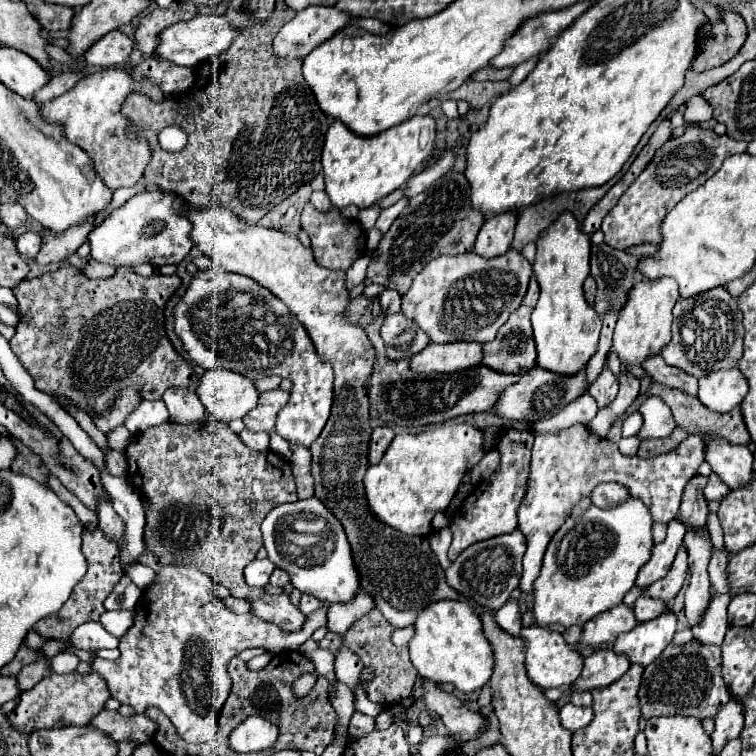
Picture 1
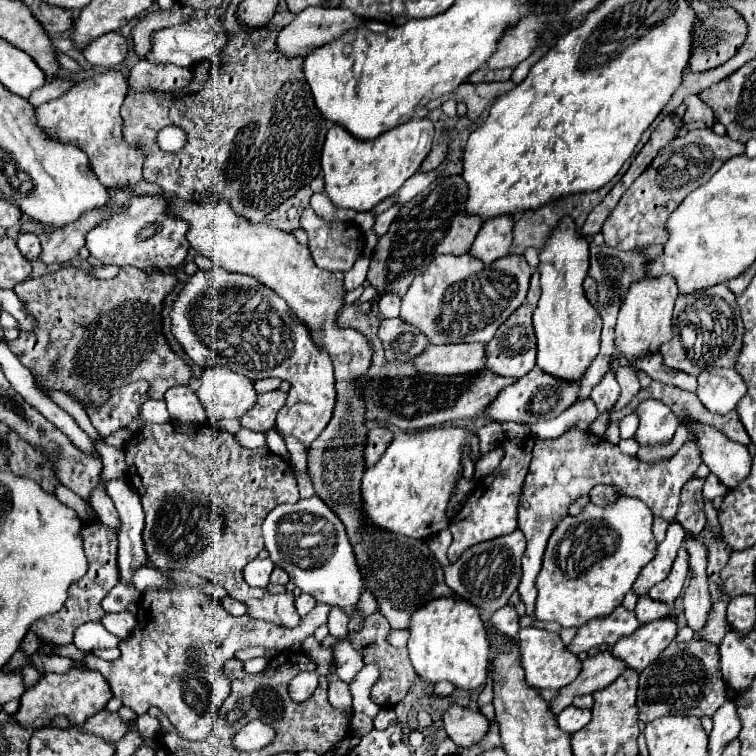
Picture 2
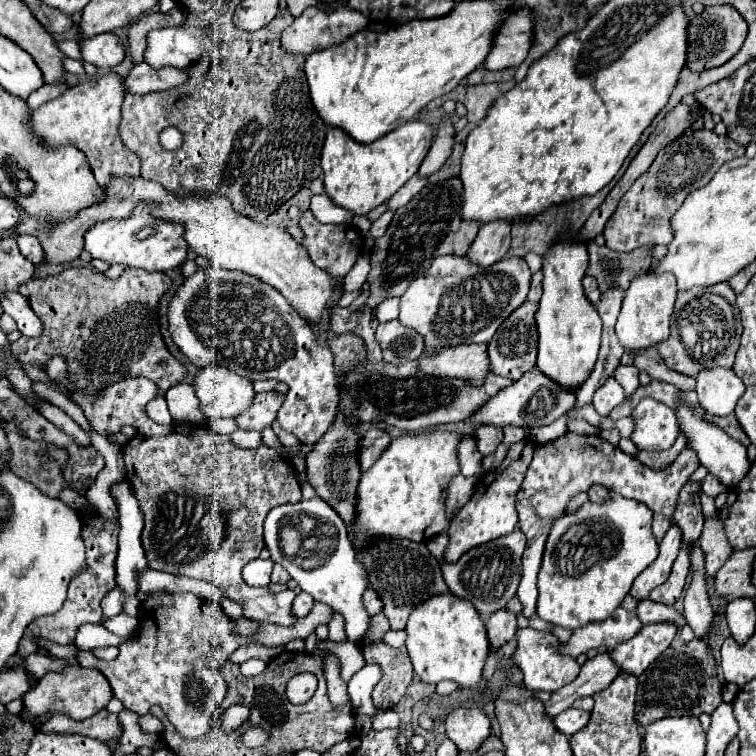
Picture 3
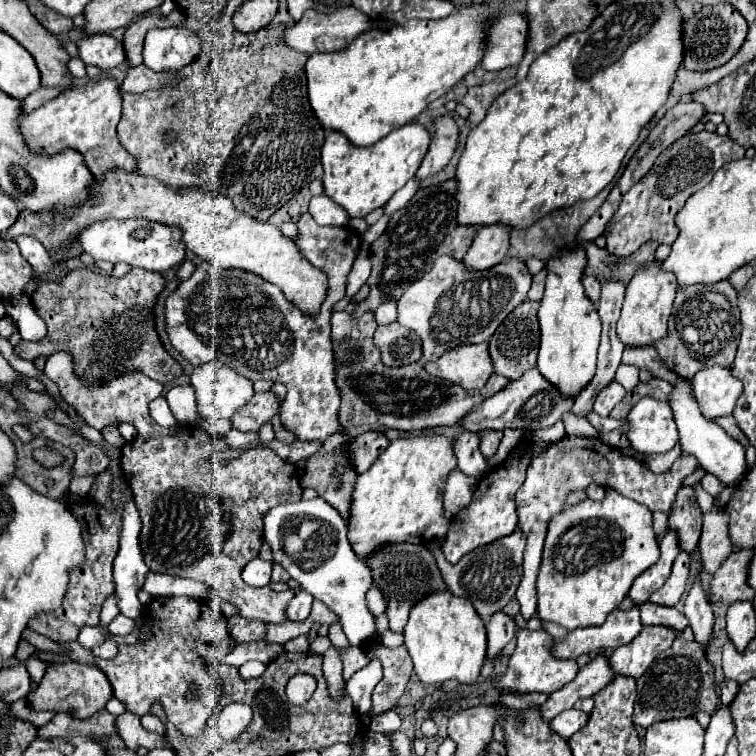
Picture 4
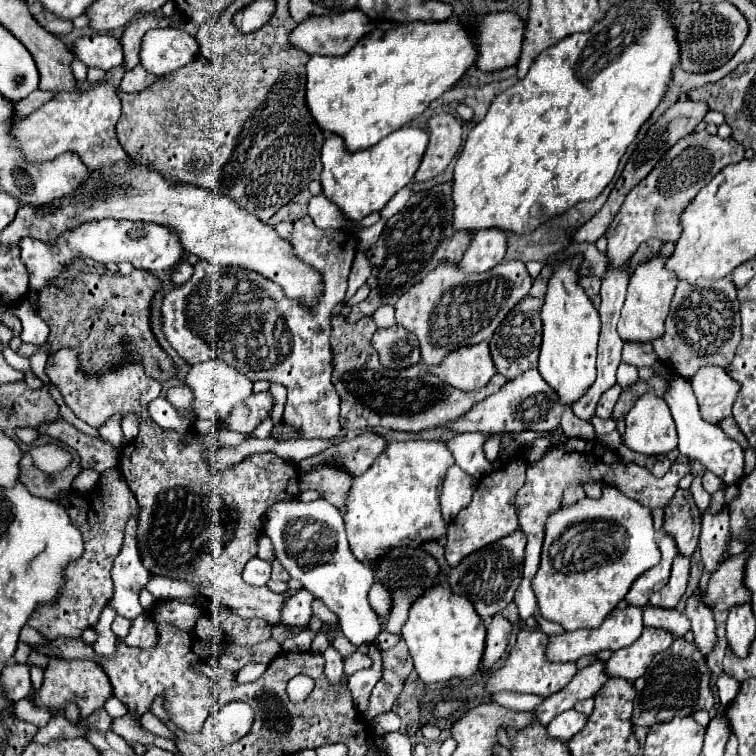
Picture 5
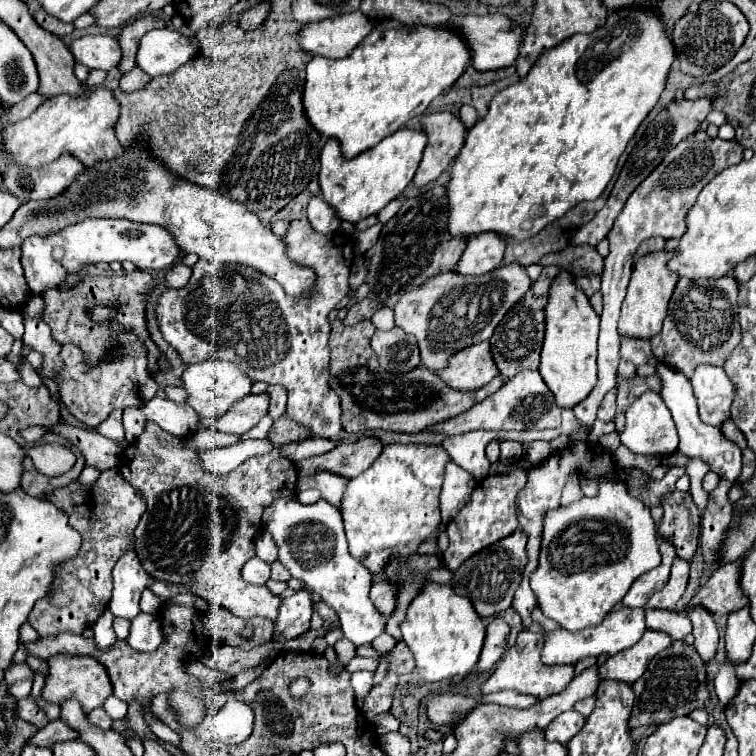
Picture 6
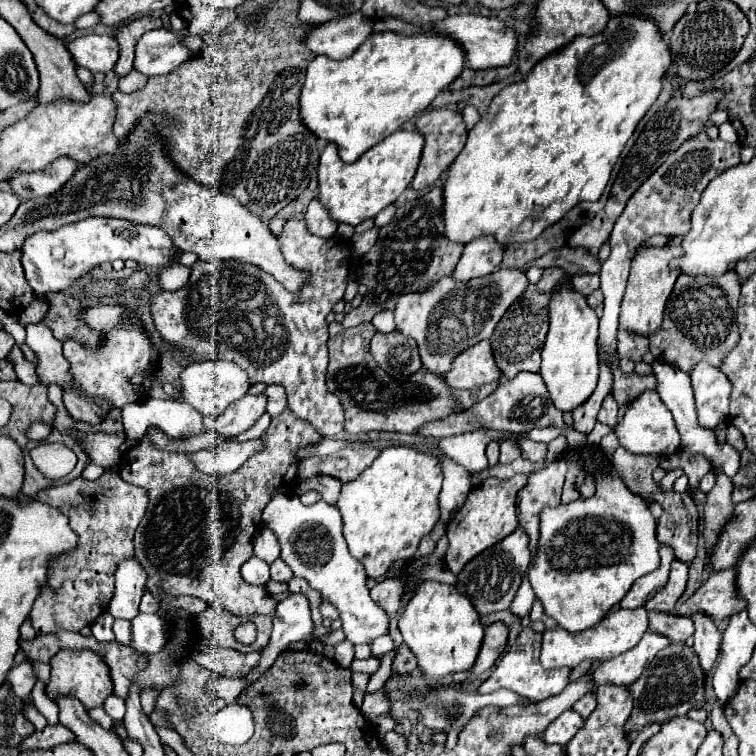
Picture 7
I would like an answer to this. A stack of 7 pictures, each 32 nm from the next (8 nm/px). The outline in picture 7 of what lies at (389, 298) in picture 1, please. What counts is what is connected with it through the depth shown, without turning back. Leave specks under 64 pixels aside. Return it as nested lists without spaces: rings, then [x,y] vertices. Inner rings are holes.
[[[390,310],[378,312],[378,314],[372,318],[372,324],[374,324],[374,328],[380,330],[380,332],[390,332],[390,330],[396,328],[396,326],[394,326],[394,314],[392,314]]]

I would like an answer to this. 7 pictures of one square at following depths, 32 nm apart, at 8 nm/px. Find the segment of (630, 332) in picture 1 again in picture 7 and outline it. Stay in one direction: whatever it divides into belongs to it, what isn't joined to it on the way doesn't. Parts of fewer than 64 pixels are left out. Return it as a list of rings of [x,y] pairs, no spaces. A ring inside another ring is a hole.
[[[646,248],[638,250],[638,254],[632,260],[630,278],[626,286],[626,296],[622,300],[622,312],[620,312],[620,328],[632,334],[650,336],[656,330],[660,330],[660,322],[664,318],[666,302],[672,294],[674,282],[680,276],[680,272],[670,270],[670,260],[680,256],[680,248]]]

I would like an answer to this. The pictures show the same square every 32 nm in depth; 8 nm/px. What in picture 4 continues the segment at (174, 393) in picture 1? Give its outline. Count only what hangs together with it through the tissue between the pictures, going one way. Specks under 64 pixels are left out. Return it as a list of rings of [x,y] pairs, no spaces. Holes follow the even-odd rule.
[[[190,384],[172,386],[166,394],[166,400],[168,400],[168,406],[174,412],[176,420],[180,420],[184,424],[196,424],[202,420],[198,416],[196,398],[194,398],[194,390],[190,388]]]

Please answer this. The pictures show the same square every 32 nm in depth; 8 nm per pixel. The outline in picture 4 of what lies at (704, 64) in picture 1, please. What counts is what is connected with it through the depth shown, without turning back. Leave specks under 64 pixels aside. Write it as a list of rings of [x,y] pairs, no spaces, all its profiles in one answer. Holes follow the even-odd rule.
[[[716,4],[716,6],[704,6],[698,14],[684,20],[684,44],[686,44],[686,56],[684,56],[684,68],[706,72],[712,68],[718,68],[726,64],[744,44],[748,34],[748,24],[736,8],[730,4]]]

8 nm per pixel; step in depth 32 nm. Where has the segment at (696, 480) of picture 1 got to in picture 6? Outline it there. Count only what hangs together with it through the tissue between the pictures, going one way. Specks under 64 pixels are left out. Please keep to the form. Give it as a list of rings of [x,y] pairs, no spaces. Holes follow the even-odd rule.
[[[672,492],[662,502],[664,518],[658,532],[668,538],[680,558],[690,560],[698,548],[700,536],[700,510],[696,508],[690,492]]]

